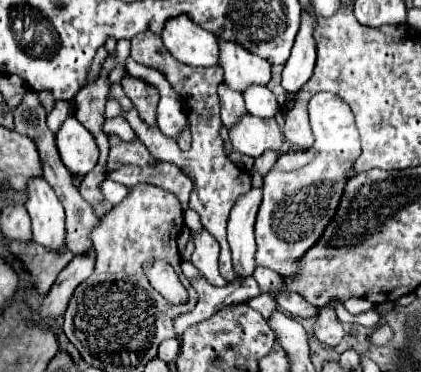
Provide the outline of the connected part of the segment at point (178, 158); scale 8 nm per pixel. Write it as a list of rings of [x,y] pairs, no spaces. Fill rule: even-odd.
[[[147,30],[143,34],[137,34],[131,40],[131,50],[133,50],[133,60],[135,62],[157,68],[159,72],[163,72],[167,82],[173,86],[173,90],[179,92],[187,100],[187,110],[189,110],[189,120],[191,120],[191,134],[193,134],[191,150],[179,152],[179,148],[175,148],[175,142],[171,142],[171,138],[161,134],[159,128],[147,126],[145,122],[141,122],[141,118],[139,118],[139,114],[135,110],[127,112],[125,118],[131,124],[131,128],[137,132],[139,140],[147,146],[147,150],[155,158],[177,164],[191,178],[193,192],[191,192],[189,208],[193,208],[201,216],[201,222],[203,222],[205,230],[221,244],[219,272],[223,274],[223,278],[227,278],[227,282],[233,282],[237,278],[235,278],[235,270],[231,266],[231,252],[229,252],[229,246],[227,246],[227,218],[229,218],[229,210],[231,210],[233,202],[237,200],[237,196],[251,188],[251,176],[249,176],[247,170],[237,168],[223,152],[223,140],[219,136],[221,118],[219,118],[219,96],[217,96],[217,84],[223,80],[223,68],[221,66],[191,68],[191,66],[175,60],[167,52],[167,48],[163,46],[161,36],[151,34],[151,30]]]

